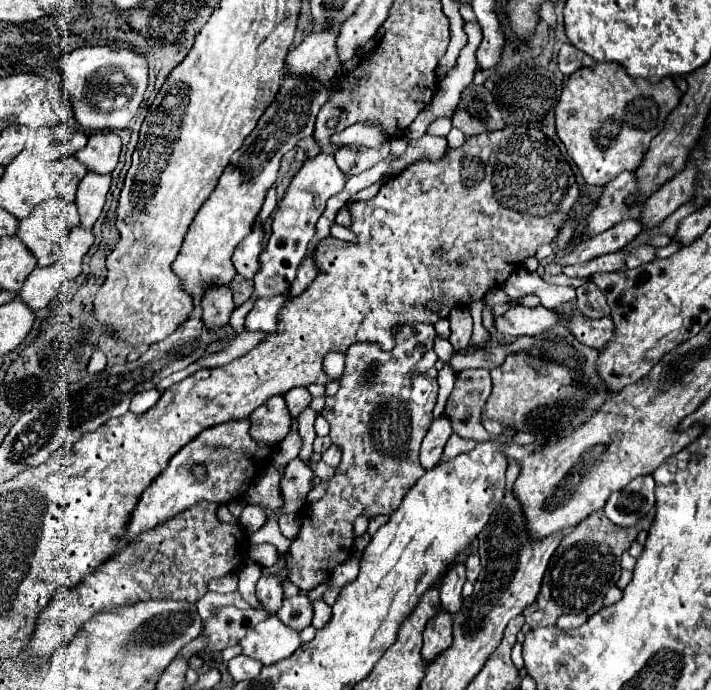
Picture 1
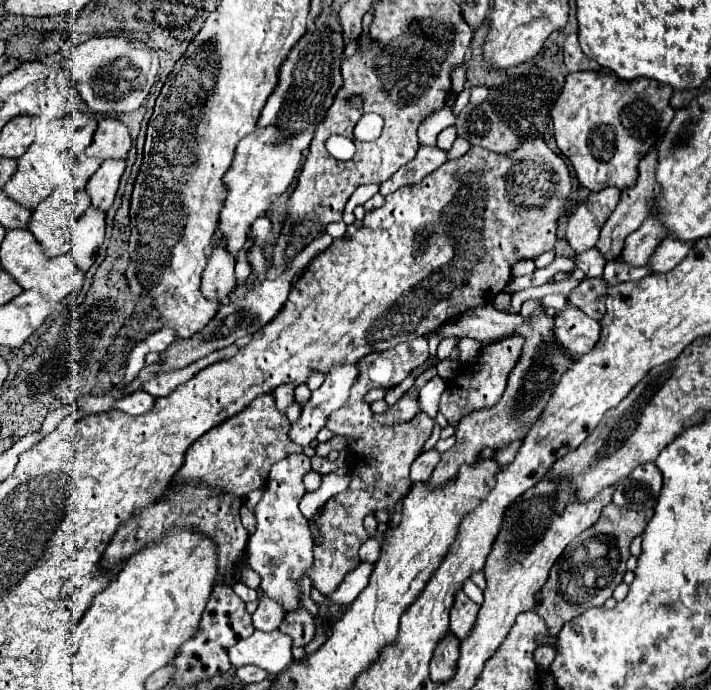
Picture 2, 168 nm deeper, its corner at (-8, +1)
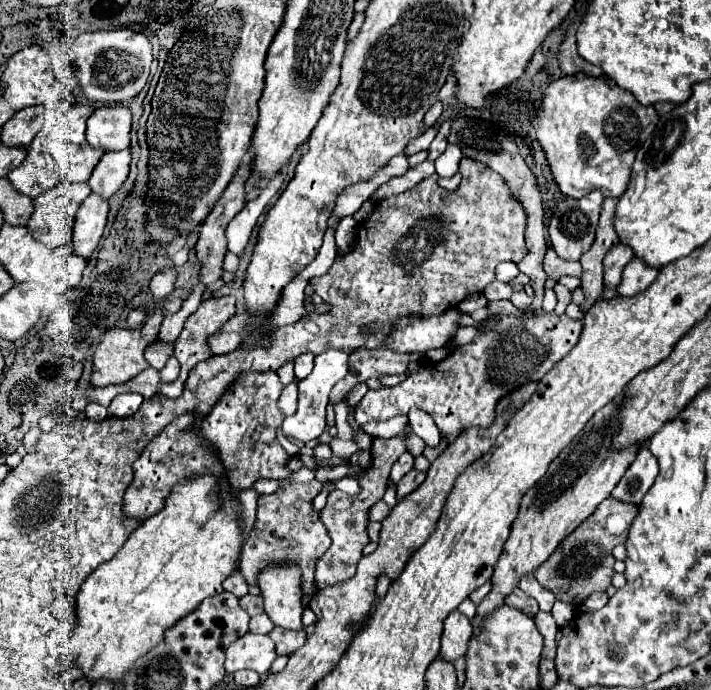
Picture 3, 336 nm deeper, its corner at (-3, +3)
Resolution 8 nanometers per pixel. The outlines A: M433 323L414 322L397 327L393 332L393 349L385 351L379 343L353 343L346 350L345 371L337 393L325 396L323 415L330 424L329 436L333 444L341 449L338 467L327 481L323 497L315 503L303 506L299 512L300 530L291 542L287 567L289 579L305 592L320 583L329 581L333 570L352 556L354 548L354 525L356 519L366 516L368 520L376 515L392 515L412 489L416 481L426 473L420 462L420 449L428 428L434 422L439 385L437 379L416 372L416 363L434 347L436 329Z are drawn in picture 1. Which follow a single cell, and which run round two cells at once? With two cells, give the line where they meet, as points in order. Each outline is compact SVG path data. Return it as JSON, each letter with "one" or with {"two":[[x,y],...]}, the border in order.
{"A":"one"}

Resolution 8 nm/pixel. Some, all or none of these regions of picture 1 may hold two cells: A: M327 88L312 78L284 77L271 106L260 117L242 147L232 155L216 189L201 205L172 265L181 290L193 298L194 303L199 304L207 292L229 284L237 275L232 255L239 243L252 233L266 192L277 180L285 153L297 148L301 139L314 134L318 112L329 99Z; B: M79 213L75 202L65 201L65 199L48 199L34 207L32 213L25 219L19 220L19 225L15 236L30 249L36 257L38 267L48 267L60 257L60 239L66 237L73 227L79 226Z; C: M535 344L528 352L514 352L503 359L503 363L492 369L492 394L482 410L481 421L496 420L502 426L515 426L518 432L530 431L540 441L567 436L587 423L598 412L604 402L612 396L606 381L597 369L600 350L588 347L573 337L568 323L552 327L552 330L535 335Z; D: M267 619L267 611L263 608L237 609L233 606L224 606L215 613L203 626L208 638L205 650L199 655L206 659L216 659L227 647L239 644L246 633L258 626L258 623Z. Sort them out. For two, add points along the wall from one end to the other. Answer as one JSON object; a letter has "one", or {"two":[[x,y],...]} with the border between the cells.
{"A":"one","B":"one","C":"one","D":"one"}

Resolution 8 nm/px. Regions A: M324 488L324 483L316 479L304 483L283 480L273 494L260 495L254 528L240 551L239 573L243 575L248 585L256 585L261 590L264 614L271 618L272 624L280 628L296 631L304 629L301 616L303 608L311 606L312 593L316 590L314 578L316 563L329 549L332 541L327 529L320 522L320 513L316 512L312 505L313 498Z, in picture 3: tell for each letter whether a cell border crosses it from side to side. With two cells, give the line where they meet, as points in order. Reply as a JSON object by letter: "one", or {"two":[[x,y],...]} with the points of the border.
{"A":{"two":[[256,584],[255,576],[266,564],[293,560],[301,569],[301,600],[305,605]]}}

